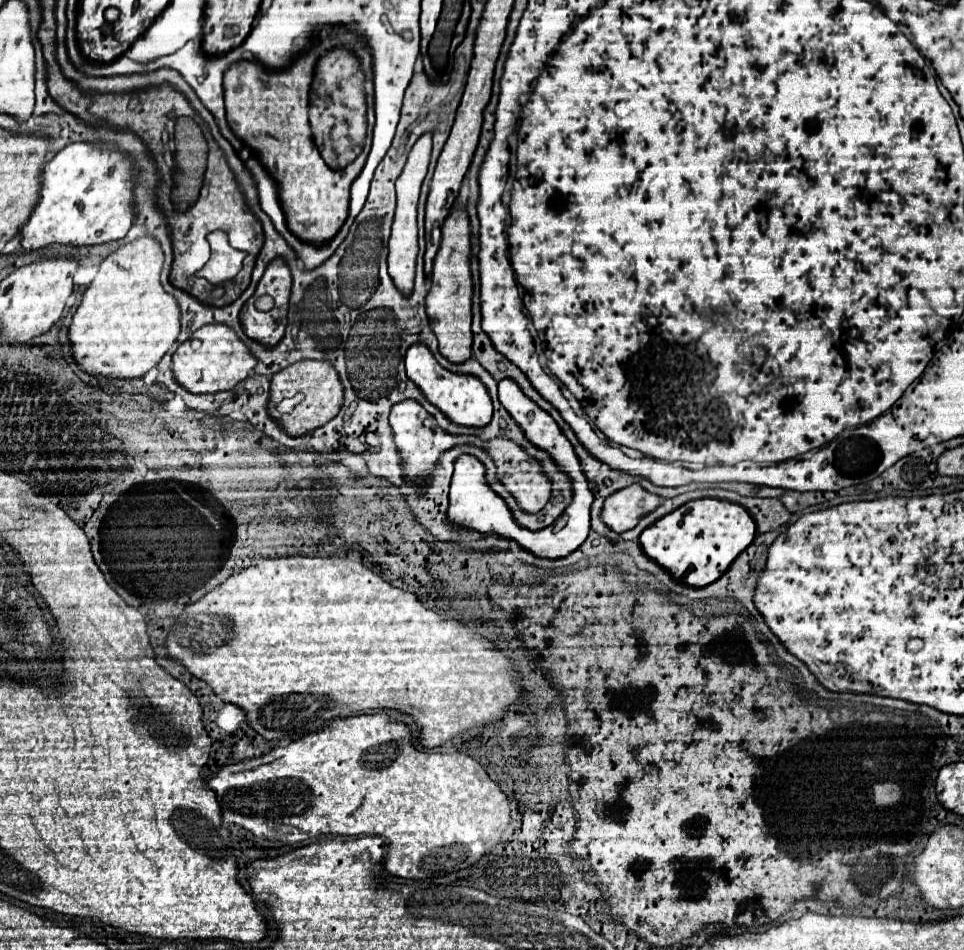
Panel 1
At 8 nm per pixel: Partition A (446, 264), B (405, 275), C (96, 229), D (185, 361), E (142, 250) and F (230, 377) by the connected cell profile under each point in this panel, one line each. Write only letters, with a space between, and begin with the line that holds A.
A
B
C
D F
E

